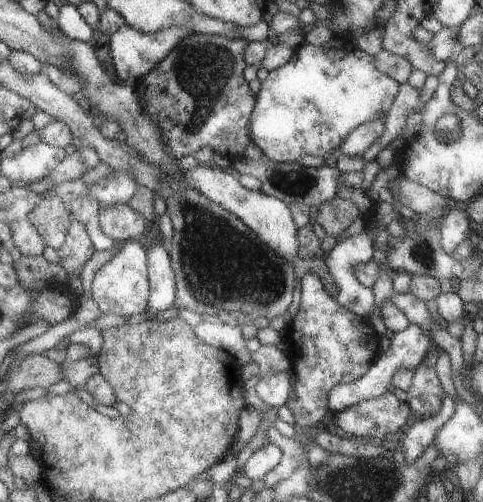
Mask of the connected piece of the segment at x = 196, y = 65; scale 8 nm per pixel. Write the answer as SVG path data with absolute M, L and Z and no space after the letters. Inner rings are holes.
M191 33L178 45L177 48L158 65L147 77L137 81L137 93L141 97L141 105L154 121L162 126L165 144L174 156L179 158L193 156L202 147L211 148L232 162L232 159L241 160L244 151L253 143L251 124L253 112L257 105L257 97L252 93L250 83L244 79L245 52L247 45L244 39L229 39L211 34Z

